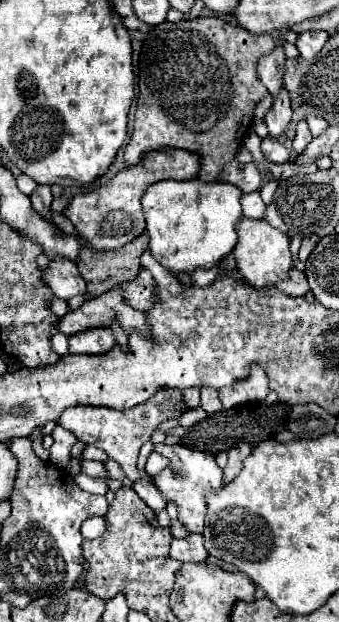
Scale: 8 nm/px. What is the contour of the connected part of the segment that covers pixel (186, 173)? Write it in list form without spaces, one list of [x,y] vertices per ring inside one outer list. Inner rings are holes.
[[[167,146],[157,148],[147,152],[141,164],[117,172],[105,186],[87,194],[77,194],[63,214],[75,224],[79,238],[83,238],[91,248],[95,250],[121,248],[123,244],[137,238],[145,230],[145,216],[139,200],[147,186],[161,180],[191,180],[197,176],[197,172],[199,172],[199,158],[193,152],[175,150]]]

